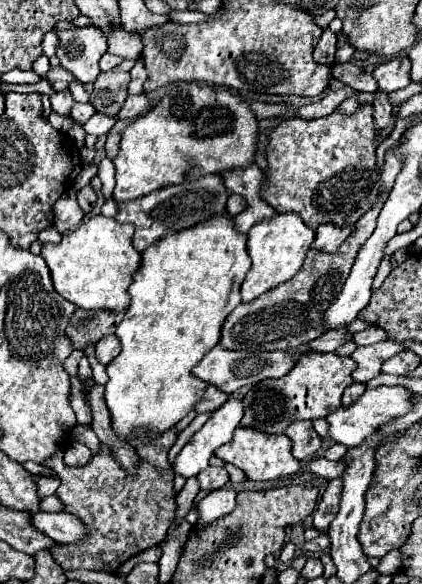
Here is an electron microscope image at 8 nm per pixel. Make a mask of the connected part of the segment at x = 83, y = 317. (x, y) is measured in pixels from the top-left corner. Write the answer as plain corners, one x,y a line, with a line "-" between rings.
77,309
71,315
71,321
65,333
73,343
73,349
85,351
89,345
95,345
101,337
113,333
121,319
123,319
123,311
111,313
107,309
97,309
97,311

